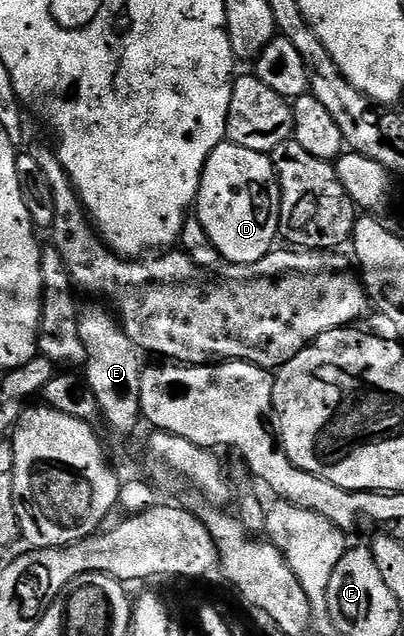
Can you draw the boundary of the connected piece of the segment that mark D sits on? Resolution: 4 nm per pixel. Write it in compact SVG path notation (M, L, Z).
M223 140L212 155L208 155L198 188L196 218L204 231L208 231L208 239L212 239L216 251L220 251L223 262L231 265L256 263L256 259L264 259L264 255L275 248L279 240L281 202L278 176L267 154L248 151L248 147Z

